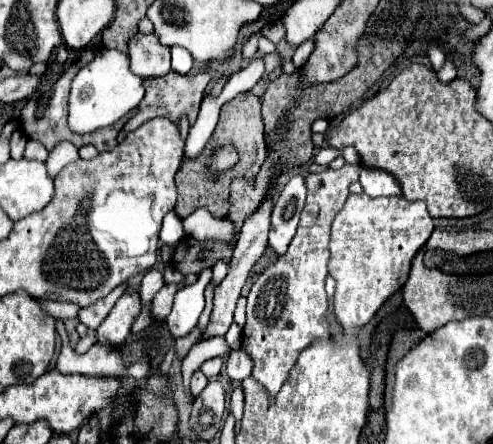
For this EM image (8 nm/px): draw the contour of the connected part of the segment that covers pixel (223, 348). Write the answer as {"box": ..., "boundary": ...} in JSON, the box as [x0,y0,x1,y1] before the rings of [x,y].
{"box":[181,336,231,399],"boundary":[[[211,336],[211,338],[201,338],[191,350],[189,354],[183,358],[181,362],[181,382],[185,388],[186,395],[192,399],[190,392],[191,374],[203,364],[205,358],[213,358],[213,356],[227,356],[231,352],[231,348],[227,346],[227,340],[223,336]]]}

